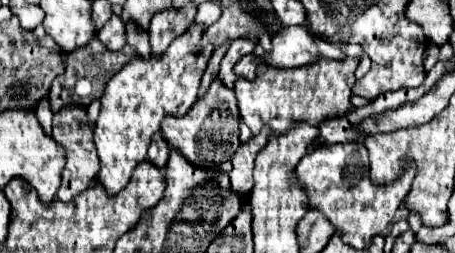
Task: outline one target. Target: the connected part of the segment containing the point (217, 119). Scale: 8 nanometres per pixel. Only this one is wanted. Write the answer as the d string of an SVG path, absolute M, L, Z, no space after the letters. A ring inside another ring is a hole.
M218 77L212 81L210 89L204 97L200 97L194 107L182 115L166 115L162 121L162 135L170 143L170 147L180 149L182 155L186 155L188 161L198 163L198 167L210 167L220 171L230 171L232 167L232 155L236 153L236 147L240 147L240 111L238 111L238 99L234 95L234 89L226 87Z

